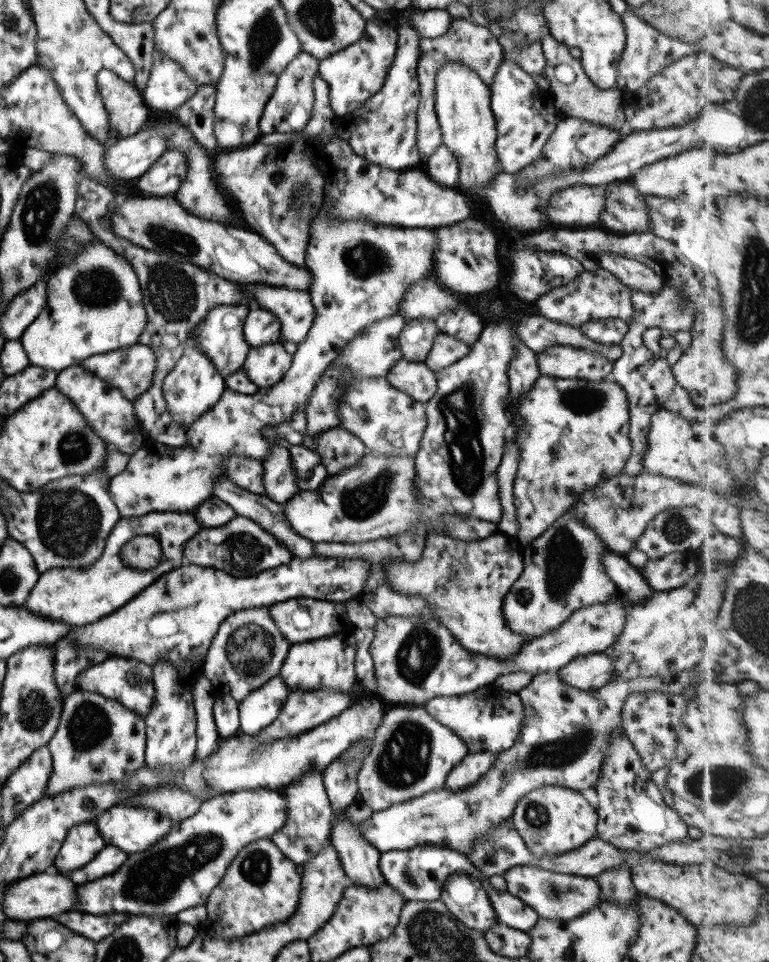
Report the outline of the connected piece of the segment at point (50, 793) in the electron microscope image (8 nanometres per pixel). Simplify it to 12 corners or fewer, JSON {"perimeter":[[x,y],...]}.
{"perimeter":[[74,690],[46,745],[42,798],[124,781],[145,763],[146,722]]}

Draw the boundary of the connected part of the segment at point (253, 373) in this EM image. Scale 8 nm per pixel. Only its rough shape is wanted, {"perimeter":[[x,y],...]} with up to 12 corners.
{"perimeter":[[278,342],[252,347],[243,370],[268,388],[284,378],[292,355]]}

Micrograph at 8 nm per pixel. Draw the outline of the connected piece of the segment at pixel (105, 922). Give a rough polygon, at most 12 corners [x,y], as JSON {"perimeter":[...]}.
{"perimeter":[[84,912],[56,914],[53,921],[98,943],[128,916]]}

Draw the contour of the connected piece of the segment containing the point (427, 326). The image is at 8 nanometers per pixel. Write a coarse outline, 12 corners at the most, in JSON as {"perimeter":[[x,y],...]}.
{"perimeter":[[428,318],[407,320],[403,358],[425,362],[439,332]]}

